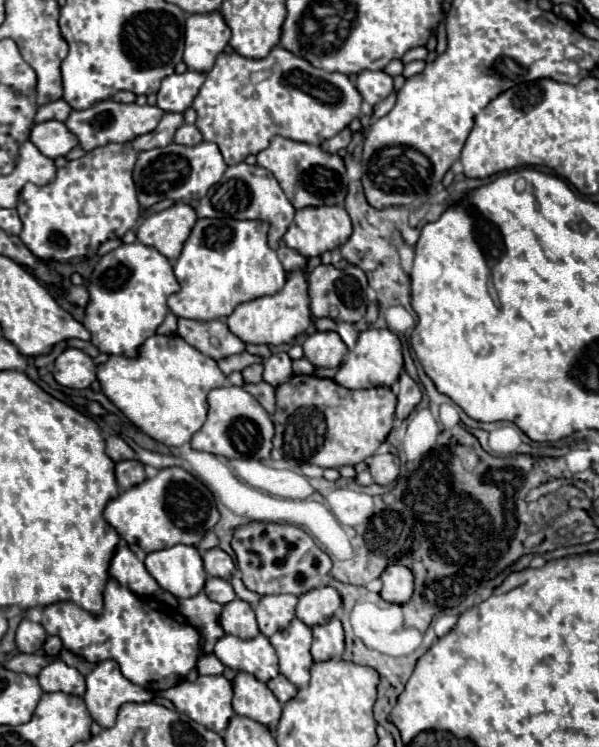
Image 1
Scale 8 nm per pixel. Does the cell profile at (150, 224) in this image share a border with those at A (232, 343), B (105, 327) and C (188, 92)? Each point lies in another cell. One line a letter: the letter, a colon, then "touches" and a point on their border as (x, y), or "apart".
A: apart
B: touches (155, 249)
C: apart

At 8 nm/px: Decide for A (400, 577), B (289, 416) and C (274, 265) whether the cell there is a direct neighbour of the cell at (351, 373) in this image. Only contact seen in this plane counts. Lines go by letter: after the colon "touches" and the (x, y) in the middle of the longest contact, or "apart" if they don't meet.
A: apart
B: touches (361, 388)
C: apart

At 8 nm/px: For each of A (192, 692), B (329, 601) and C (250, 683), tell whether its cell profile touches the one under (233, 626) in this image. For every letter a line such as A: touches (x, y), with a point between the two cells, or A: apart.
A: apart
B: apart
C: apart

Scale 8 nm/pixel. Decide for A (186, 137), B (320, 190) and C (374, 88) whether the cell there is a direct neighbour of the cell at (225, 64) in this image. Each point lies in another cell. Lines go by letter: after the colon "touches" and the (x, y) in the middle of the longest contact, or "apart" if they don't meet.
A: touches (199, 131)
B: touches (289, 139)
C: touches (359, 93)

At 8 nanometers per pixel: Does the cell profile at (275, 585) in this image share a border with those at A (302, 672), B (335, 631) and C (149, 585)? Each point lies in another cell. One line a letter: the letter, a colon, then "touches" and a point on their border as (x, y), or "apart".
A: apart
B: apart
C: apart

